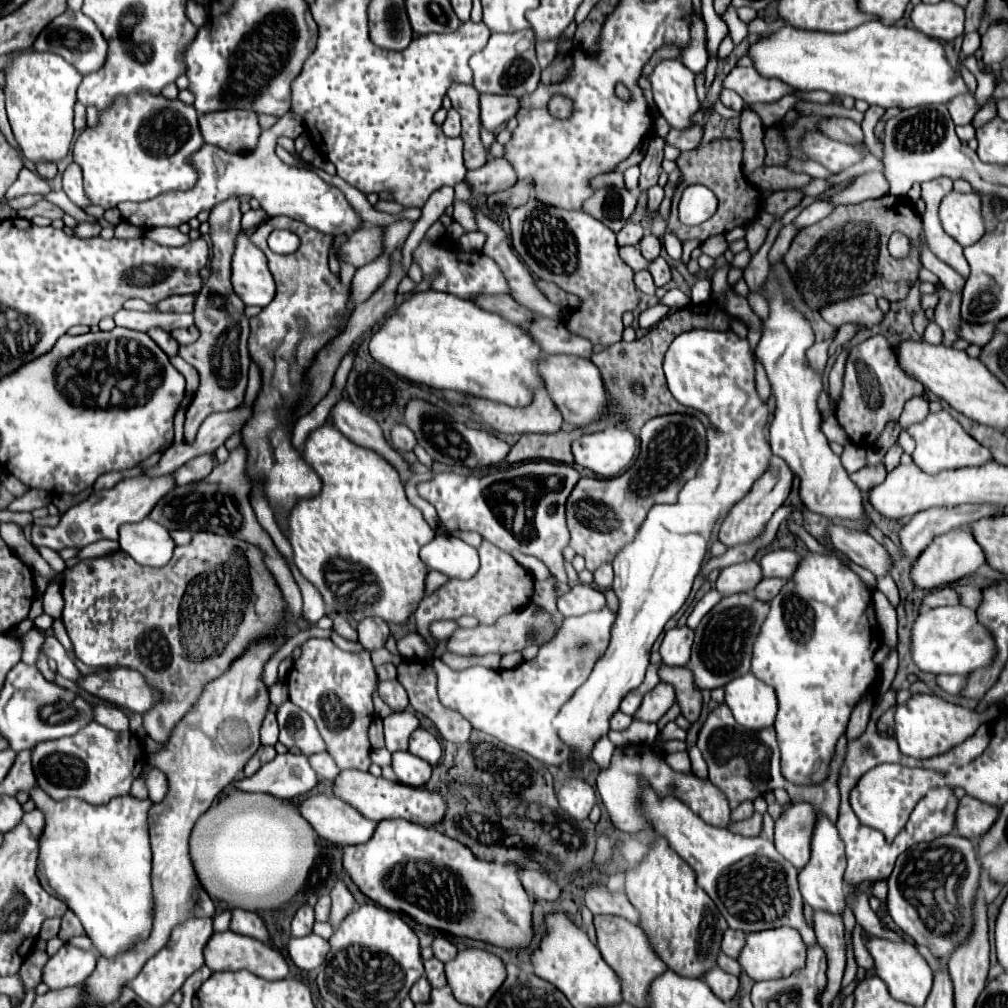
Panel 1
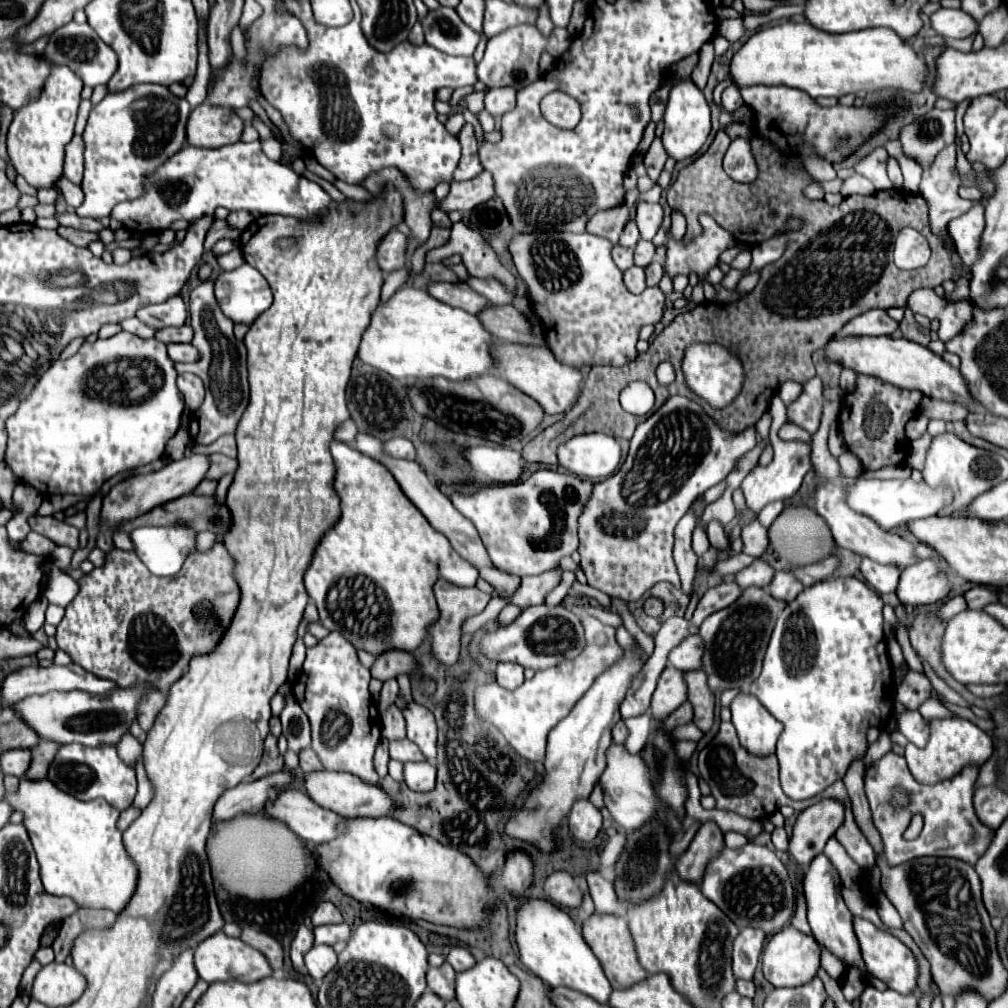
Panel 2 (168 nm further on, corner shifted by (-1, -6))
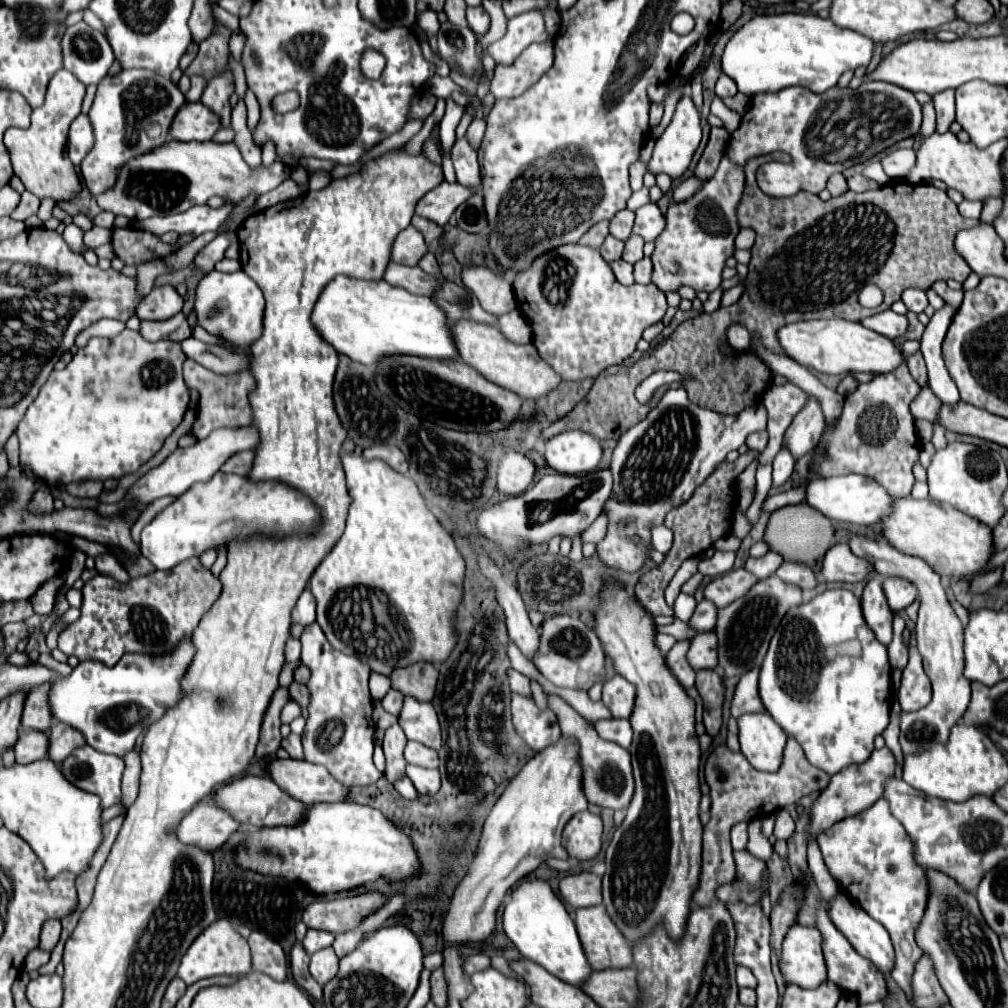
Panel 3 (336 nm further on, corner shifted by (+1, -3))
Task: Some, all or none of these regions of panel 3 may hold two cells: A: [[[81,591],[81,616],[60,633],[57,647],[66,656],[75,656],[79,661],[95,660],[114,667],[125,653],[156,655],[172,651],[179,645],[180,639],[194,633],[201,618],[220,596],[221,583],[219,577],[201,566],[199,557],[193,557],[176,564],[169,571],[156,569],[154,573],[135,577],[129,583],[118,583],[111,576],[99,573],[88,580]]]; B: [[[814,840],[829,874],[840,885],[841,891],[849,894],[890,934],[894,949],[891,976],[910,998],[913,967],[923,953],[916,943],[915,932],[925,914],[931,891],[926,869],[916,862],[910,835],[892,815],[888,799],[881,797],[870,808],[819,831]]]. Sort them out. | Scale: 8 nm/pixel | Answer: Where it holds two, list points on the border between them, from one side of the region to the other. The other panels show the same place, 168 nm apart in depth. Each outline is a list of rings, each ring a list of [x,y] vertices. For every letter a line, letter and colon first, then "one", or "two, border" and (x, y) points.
A: one
B: one

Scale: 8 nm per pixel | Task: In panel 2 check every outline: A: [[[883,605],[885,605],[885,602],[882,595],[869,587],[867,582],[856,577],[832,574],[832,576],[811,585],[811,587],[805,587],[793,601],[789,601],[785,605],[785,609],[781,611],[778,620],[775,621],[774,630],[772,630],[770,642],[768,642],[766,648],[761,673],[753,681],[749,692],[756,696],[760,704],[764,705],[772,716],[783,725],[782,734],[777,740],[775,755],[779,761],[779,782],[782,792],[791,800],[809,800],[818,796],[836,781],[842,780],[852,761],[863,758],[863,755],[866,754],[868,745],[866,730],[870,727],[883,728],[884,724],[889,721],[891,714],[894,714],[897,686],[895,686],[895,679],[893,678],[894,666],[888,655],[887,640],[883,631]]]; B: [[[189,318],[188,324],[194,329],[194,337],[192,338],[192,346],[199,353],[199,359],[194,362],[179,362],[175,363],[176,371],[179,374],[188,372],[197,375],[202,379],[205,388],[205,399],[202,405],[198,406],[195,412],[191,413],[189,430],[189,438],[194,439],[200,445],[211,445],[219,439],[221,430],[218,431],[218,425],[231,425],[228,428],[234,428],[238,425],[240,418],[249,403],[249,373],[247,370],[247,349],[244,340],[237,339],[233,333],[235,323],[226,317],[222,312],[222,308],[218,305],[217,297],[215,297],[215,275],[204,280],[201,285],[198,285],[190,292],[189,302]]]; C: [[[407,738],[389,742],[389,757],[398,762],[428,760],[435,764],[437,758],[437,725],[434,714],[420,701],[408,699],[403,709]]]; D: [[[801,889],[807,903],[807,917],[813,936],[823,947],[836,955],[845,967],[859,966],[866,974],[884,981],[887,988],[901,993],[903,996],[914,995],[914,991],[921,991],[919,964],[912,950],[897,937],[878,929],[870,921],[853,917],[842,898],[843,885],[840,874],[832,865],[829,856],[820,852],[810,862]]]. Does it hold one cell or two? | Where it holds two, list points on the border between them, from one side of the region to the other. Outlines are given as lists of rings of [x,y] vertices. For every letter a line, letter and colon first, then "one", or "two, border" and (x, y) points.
A: one
B: one
C: two, border (407, 739), (411, 740), (418, 747), (425, 759)
D: two, border (854, 917), (852, 920), (853, 930), (858, 941), (864, 970)

